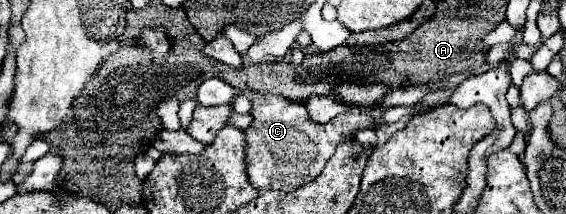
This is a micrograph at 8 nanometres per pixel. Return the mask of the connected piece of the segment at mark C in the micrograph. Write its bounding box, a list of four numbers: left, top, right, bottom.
[244,92,374,192]

